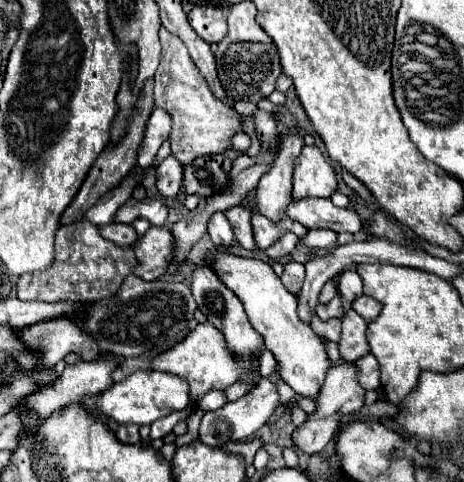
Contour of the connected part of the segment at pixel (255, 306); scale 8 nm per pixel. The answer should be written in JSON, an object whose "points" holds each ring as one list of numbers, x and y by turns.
{"points":[[210,252,208,264,216,270,220,280,240,298,244,310,258,334,264,338,264,348,270,350,278,362,280,378,298,394,310,400,318,398,322,390,330,358,326,354,326,338,318,336,308,322,298,316,296,296,292,296,274,274,268,262,258,258,240,258,228,252]]}

